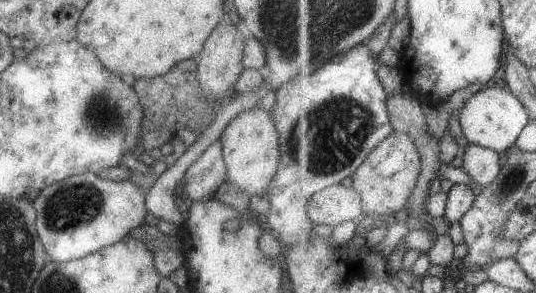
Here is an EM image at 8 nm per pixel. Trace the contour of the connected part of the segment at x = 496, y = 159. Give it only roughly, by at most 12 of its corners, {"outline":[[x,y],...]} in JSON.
{"outline":[[470,144],[465,151],[468,176],[491,187],[501,172],[502,154]]}

